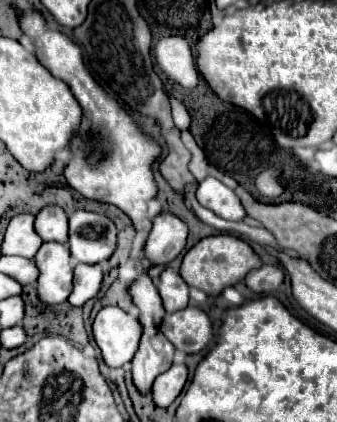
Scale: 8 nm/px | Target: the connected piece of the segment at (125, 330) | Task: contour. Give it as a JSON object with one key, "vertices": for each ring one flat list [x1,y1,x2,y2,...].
{"vertices":[[105,306,93,322,93,336,109,368,131,362,141,338,141,324,119,306]]}

